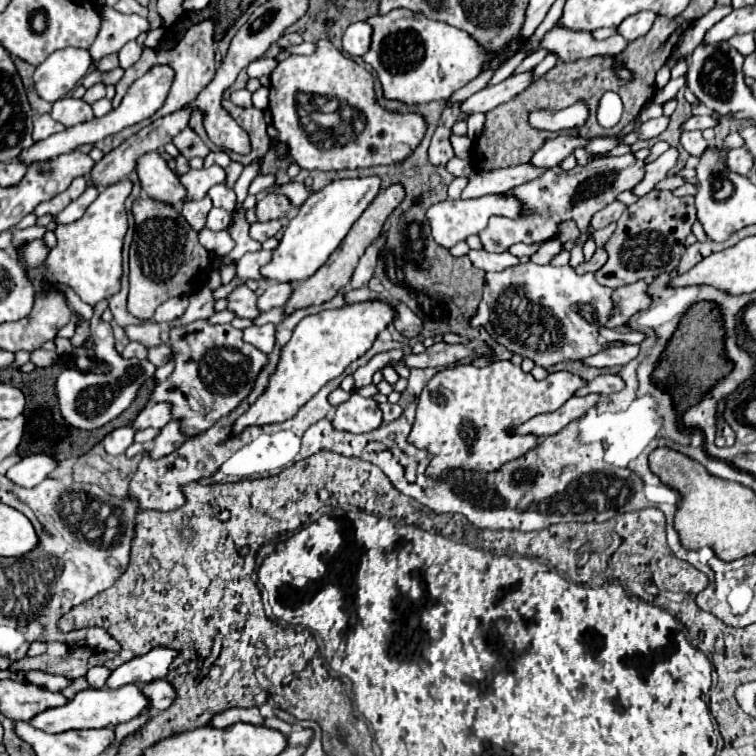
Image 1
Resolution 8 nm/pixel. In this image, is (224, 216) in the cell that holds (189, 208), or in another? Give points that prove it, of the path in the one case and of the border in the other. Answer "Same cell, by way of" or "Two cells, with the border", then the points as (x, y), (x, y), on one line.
Two cells, with the border (206, 227), (205, 220), (207, 220), (208, 213), (210, 212), (210, 209), (212, 209), (213, 206)

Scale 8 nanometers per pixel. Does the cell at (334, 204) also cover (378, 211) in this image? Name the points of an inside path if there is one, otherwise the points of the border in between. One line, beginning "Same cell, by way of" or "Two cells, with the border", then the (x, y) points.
Two cells, with the border (328, 259), (381, 190)

